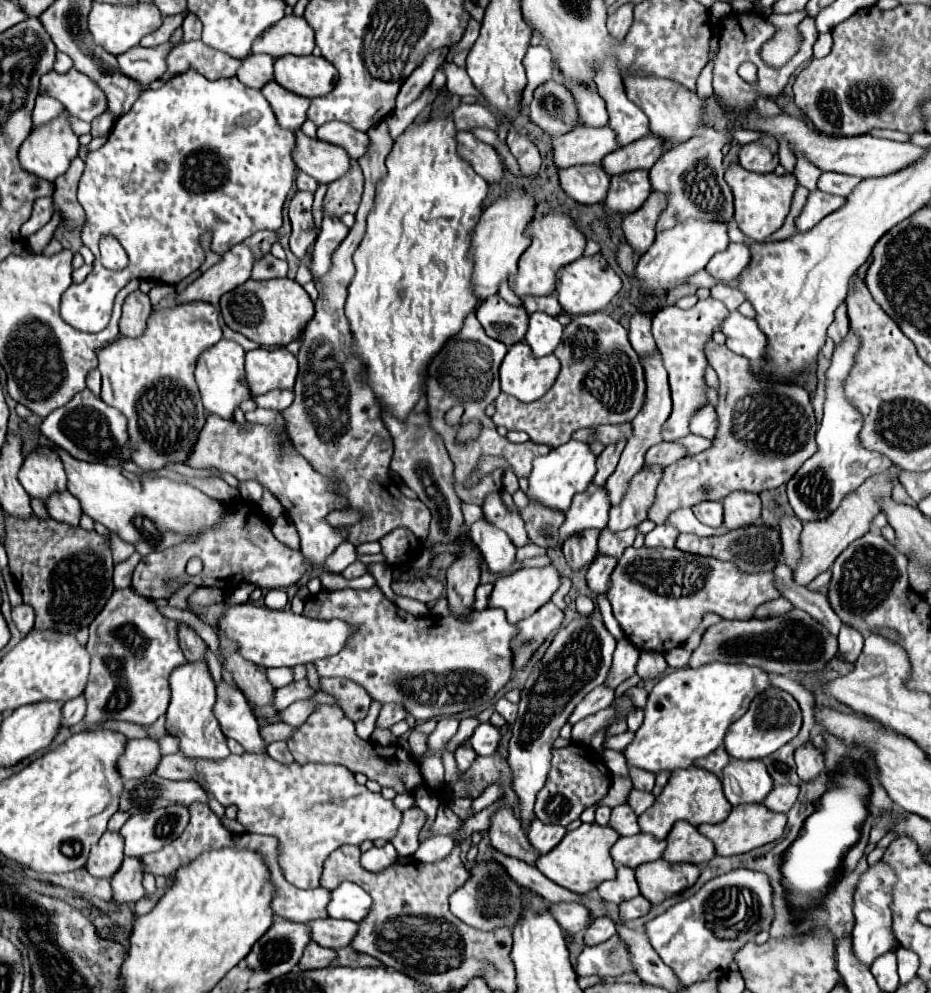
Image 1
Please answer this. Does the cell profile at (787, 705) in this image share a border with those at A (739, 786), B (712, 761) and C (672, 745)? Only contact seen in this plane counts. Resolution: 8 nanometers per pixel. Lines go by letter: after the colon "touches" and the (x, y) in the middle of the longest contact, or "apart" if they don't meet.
A: touches (746, 760)
B: touches (726, 751)
C: touches (744, 713)

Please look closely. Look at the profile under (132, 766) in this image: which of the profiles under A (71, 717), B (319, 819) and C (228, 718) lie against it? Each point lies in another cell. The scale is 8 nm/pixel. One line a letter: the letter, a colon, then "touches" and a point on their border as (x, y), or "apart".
A: apart
B: touches (158, 763)
C: apart

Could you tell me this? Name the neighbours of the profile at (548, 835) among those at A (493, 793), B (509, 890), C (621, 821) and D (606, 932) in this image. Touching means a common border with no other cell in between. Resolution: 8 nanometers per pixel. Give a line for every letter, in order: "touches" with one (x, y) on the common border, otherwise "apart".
A: apart
B: apart
C: apart
D: apart

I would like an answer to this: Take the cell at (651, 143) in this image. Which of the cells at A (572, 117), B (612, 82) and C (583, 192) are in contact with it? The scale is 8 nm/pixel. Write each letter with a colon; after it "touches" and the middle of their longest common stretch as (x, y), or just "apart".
A: apart
B: touches (635, 141)
C: touches (604, 171)

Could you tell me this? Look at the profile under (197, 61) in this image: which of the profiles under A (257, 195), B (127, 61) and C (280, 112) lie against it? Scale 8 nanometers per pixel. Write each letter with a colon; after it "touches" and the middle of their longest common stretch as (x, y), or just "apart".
A: touches (201, 74)
B: touches (166, 59)
C: apart

